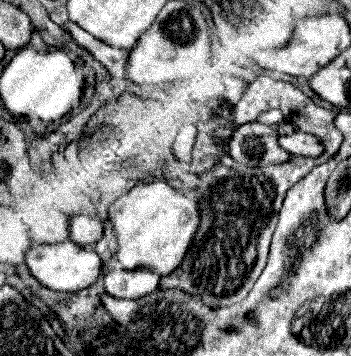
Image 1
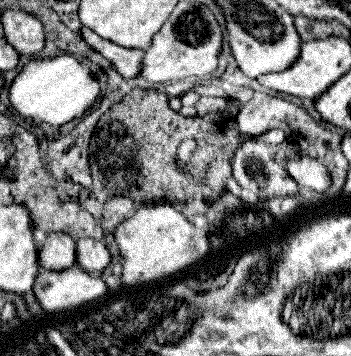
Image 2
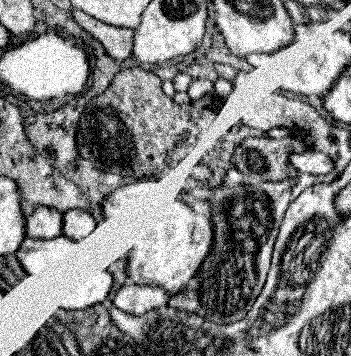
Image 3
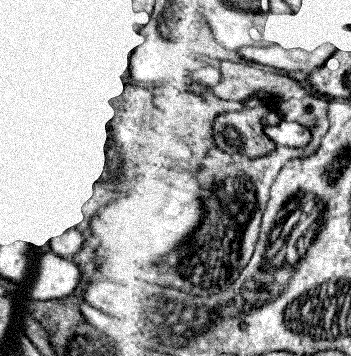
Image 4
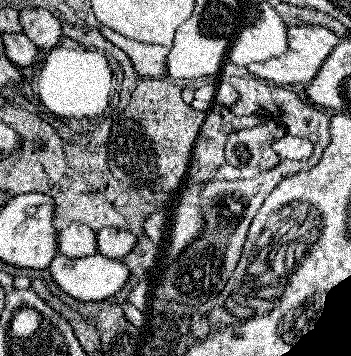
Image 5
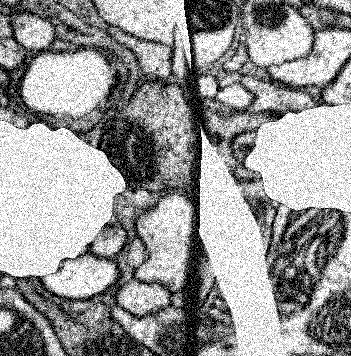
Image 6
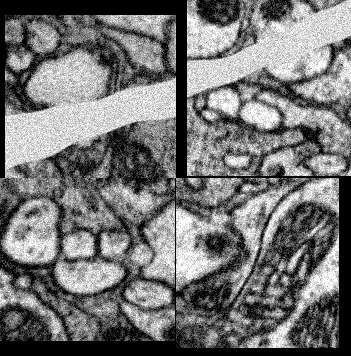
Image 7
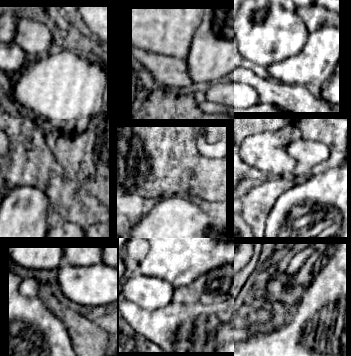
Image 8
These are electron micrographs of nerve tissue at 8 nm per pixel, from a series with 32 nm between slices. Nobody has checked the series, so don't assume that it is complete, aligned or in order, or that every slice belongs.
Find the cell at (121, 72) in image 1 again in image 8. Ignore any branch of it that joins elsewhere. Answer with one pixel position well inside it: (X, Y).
(173, 72)

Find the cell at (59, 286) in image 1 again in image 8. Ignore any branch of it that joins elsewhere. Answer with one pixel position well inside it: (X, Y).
(101, 285)

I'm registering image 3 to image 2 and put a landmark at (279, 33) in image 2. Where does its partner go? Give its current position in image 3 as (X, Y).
(266, 12)

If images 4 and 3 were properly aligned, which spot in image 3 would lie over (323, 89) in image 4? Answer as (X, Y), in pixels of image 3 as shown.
(344, 117)

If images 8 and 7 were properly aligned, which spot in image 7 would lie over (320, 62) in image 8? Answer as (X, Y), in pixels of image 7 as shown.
(349, 83)

